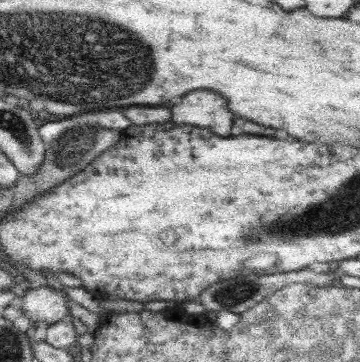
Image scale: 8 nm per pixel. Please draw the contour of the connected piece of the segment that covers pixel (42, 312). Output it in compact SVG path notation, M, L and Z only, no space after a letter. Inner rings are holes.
M34 286L29 288L22 298L20 310L29 322L46 322L51 325L62 319L68 318L66 308L67 296L62 292L48 286Z

